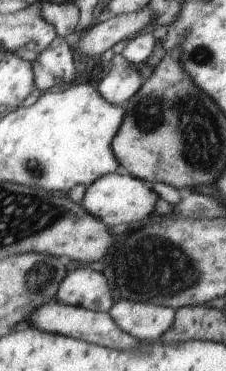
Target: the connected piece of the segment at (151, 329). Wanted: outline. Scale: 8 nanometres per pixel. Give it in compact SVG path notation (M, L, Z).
M126 298L115 302L108 312L121 331L144 342L158 341L175 321L173 308Z

